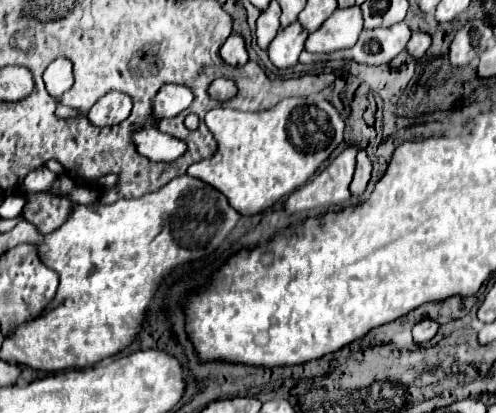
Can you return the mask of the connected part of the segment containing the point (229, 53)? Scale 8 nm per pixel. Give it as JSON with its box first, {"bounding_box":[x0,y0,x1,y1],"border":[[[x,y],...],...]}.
{"bounding_box":[220,33,248,67],"border":[[[232,33],[226,39],[226,43],[220,49],[220,55],[232,67],[248,63],[248,53],[246,53],[246,47],[244,47],[244,39],[240,35],[236,35],[236,33]]]}

